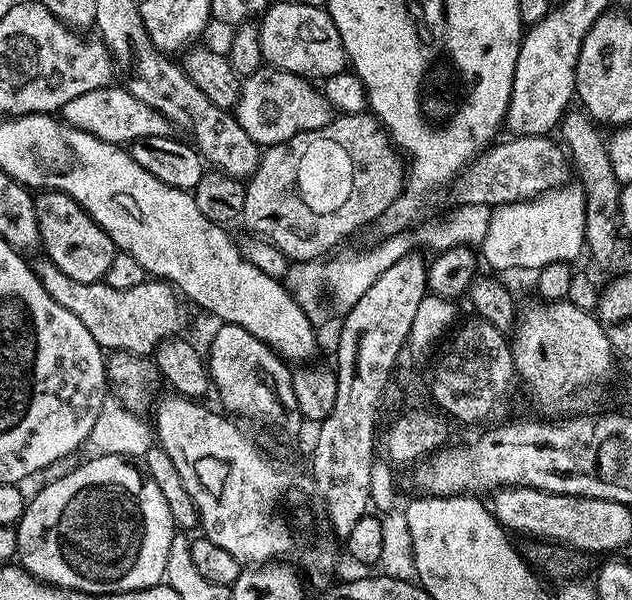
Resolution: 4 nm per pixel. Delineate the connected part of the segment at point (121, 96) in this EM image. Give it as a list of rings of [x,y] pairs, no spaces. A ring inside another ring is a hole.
[[[118,86],[92,89],[92,93],[80,93],[80,97],[72,97],[72,101],[62,107],[60,117],[76,129],[84,129],[84,133],[100,137],[100,141],[119,145],[133,145],[136,140],[144,137],[164,137],[171,134],[172,124],[164,116],[156,113],[156,109],[144,105],[144,101],[132,97],[125,86]]]

